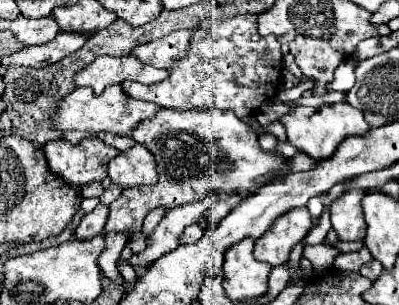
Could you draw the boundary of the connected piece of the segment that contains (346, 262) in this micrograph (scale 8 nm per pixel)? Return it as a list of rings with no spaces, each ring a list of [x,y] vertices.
[[[362,246],[356,252],[348,252],[348,254],[338,254],[334,260],[334,268],[336,270],[346,270],[346,272],[358,272],[362,264],[370,262],[372,254],[368,252],[366,246]]]

